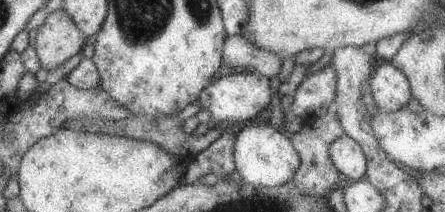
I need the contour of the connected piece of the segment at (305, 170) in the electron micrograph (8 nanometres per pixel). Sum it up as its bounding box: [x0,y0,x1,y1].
[285,110,344,196]

